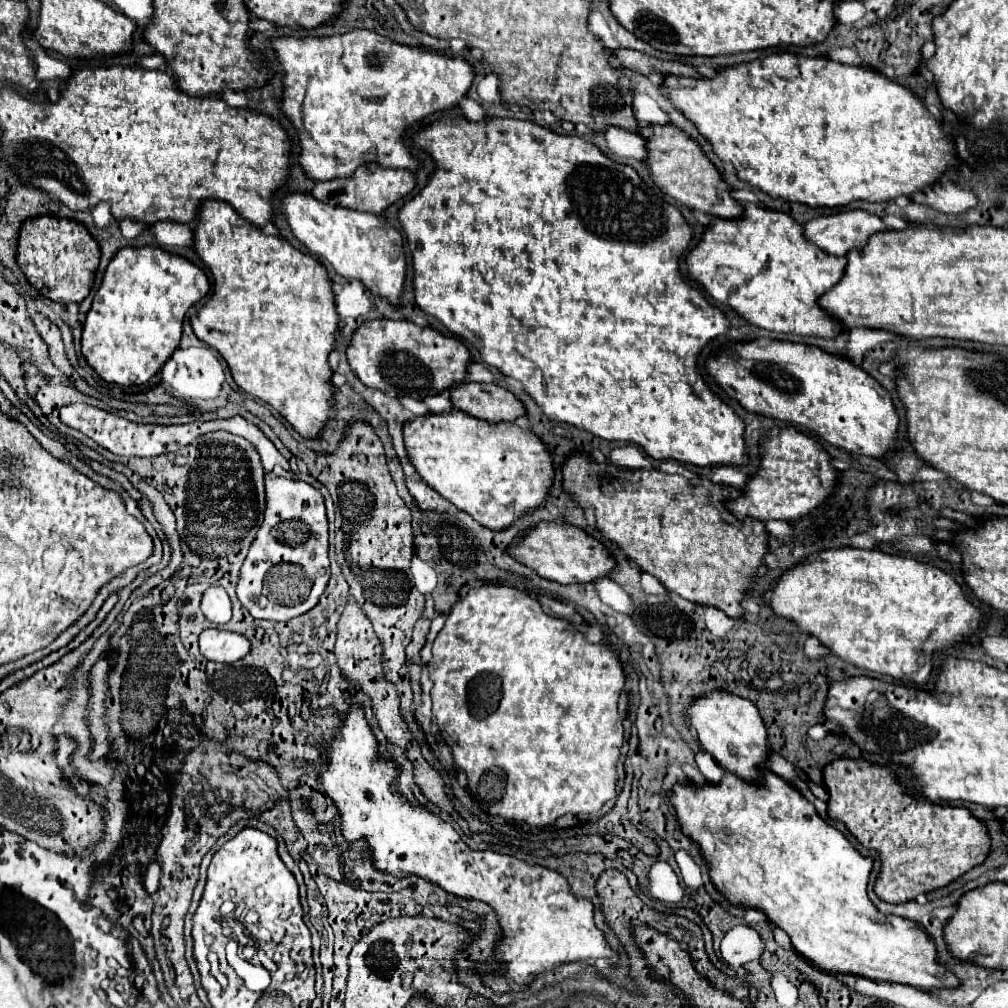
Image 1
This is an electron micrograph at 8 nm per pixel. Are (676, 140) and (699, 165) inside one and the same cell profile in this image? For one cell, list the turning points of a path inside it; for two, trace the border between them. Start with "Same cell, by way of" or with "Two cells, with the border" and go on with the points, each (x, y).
Same cell, by way of (697, 157)

